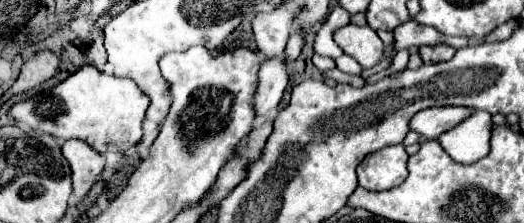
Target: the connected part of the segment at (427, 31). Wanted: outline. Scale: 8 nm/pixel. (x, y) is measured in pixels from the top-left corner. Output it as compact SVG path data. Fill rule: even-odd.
M415 20L401 24L399 28L393 30L395 36L395 52L409 48L409 46L437 46L437 44L447 44L455 50L465 48L469 44L469 38L453 38L453 36L445 36L439 30L431 28L431 26L423 26L423 24L415 24Z

